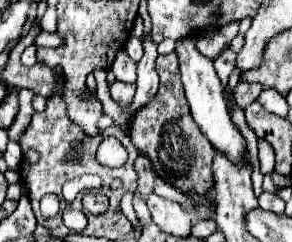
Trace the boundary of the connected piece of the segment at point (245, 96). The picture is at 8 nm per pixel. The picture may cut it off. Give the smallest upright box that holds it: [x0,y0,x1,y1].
[235,82,261,108]

